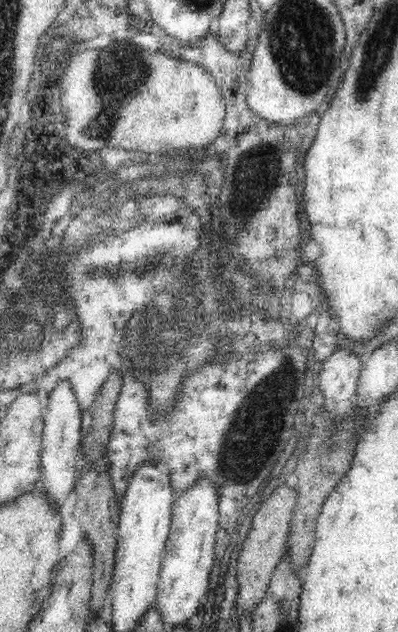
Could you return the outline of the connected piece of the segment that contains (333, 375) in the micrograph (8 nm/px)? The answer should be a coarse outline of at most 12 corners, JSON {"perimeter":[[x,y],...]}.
{"perimeter":[[337,348],[318,374],[321,411],[349,415],[360,350]]}

